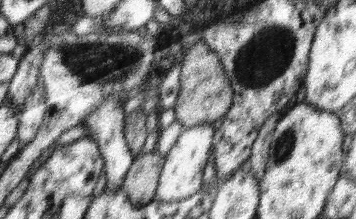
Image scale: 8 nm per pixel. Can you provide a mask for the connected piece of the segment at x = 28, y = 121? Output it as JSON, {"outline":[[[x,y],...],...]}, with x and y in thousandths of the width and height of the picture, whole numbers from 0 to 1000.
{"outline":[[[104,370],[101,388],[96,388],[96,406],[90,406],[90,425],[84,425],[84,443],[67,461],[67,498],[62,498],[62,516],[53,525],[45,639],[56,648],[59,676],[67,676],[84,653],[84,644],[101,626],[101,607],[112,594],[124,539],[132,530],[126,466],[124,379],[118,379],[118,370]]]}

